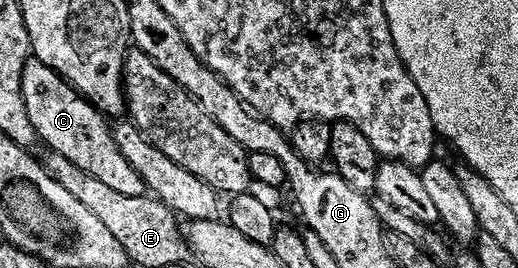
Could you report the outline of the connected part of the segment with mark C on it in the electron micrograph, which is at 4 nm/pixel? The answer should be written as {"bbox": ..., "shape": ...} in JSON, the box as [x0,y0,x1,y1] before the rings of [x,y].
{"bbox":[21,55,144,196],"shape":[[[34,55],[27,58],[25,71],[21,75],[21,95],[38,140],[44,141],[50,152],[65,155],[69,163],[77,163],[81,171],[89,171],[93,179],[101,179],[101,183],[113,187],[113,191],[121,195],[144,196],[143,180],[117,147],[112,126],[103,122],[106,121],[104,114],[80,95],[61,74],[41,63],[41,59]]]}

